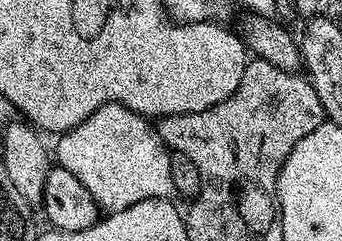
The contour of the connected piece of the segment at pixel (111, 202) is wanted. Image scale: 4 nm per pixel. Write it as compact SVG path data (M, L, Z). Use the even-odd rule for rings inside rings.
M77 129L74 131L65 131L59 136L60 139L56 143L56 151L54 147L54 159L57 164L66 169L70 169L70 173L74 173L74 177L78 177L78 181L82 181L82 185L86 185L86 189L90 189L90 197L96 202L97 207L105 212L121 211L130 205L134 205L138 201L146 201L147 199L166 199L173 194L172 185L172 156L173 152L164 146L159 135L155 130L148 131L84 131L88 129Z

